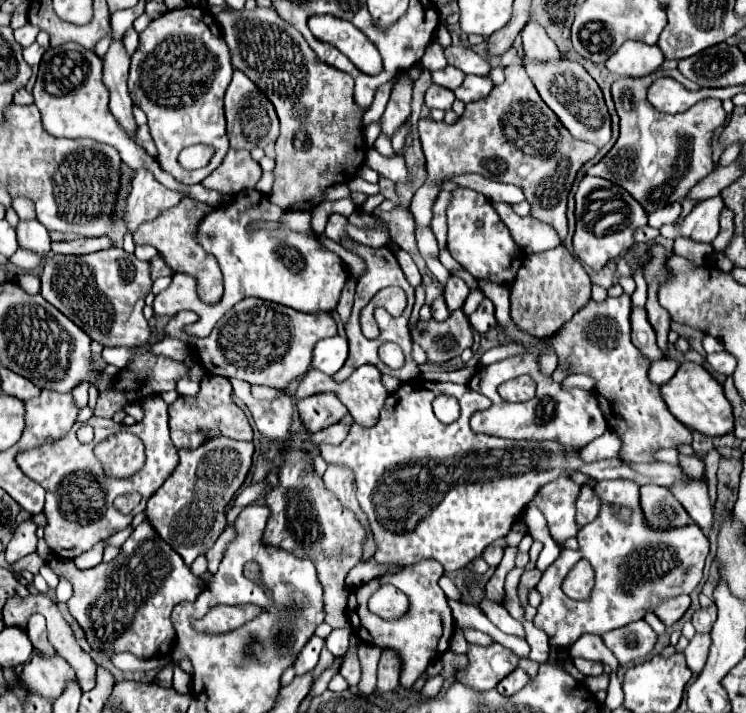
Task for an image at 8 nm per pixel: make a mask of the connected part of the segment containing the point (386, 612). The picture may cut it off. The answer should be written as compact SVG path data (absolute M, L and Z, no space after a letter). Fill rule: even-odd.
M384 585L384 587L380 587L380 589L372 595L372 599L370 599L370 603L368 603L370 611L376 613L376 615L380 615L380 617L386 619L386 621L396 621L396 619L400 619L404 613L408 613L408 605L410 605L408 597L406 597L404 593L400 593L394 585Z

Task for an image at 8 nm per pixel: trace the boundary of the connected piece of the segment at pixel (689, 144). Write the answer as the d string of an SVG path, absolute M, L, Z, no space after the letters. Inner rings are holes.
M658 69L640 79L622 77L612 83L612 97L620 117L620 137L606 157L588 169L588 175L604 177L626 189L648 213L672 201L684 199L688 191L712 169L712 131L722 127L726 113L720 99L704 99L682 115L660 113L646 99L648 87L658 77L682 77L678 69ZM684 157L684 161L682 161Z

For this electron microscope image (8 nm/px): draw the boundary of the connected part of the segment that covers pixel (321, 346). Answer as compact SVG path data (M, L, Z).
M336 335L316 343L312 355L312 367L326 375L334 375L342 369L346 359L348 359L348 341L346 337Z

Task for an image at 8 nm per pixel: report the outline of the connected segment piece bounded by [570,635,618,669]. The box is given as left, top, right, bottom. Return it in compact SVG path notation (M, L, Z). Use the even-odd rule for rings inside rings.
M584 635L584 637L580 637L580 641L576 641L570 647L570 655L572 657L582 657L582 659L590 659L590 661L604 663L604 665L610 665L612 669L618 667L618 661L612 655L612 651L596 635Z

